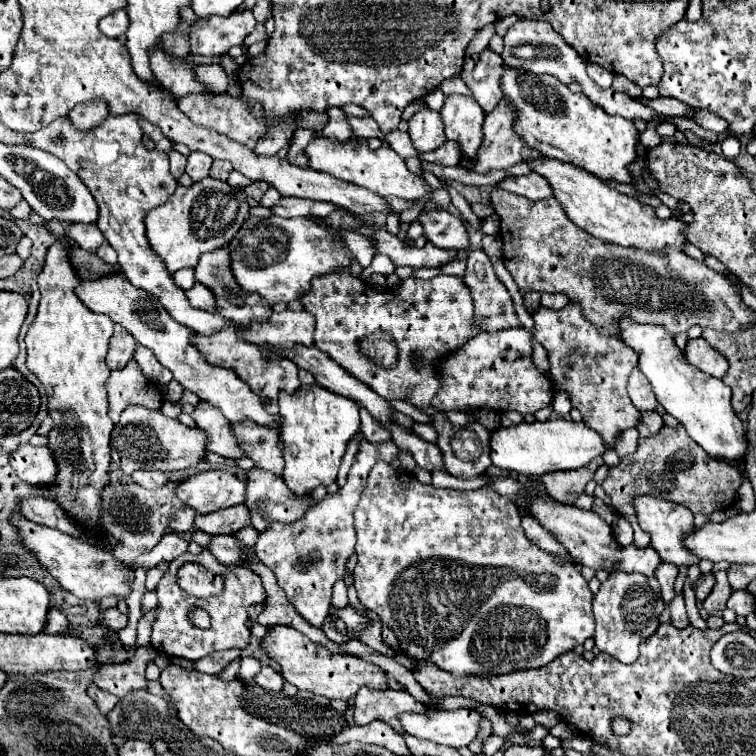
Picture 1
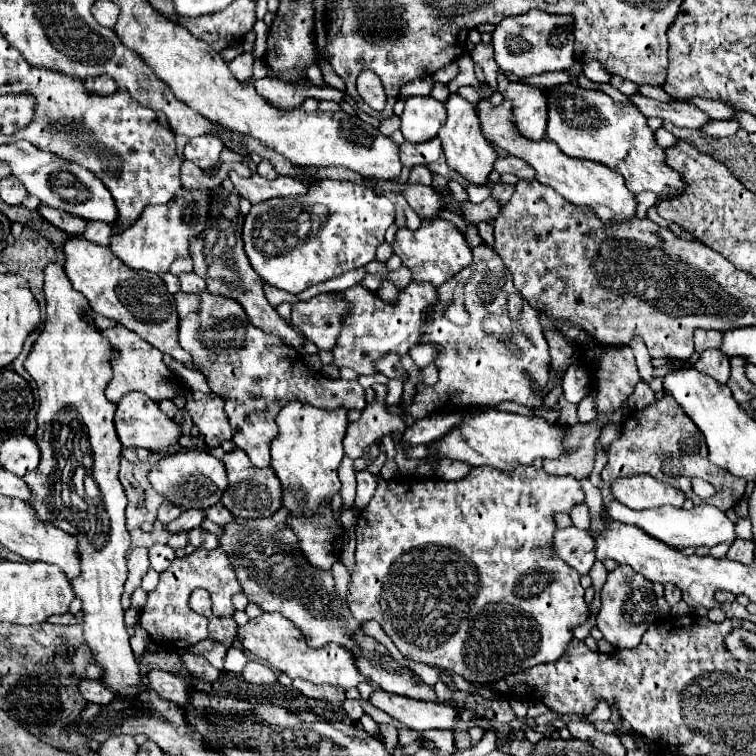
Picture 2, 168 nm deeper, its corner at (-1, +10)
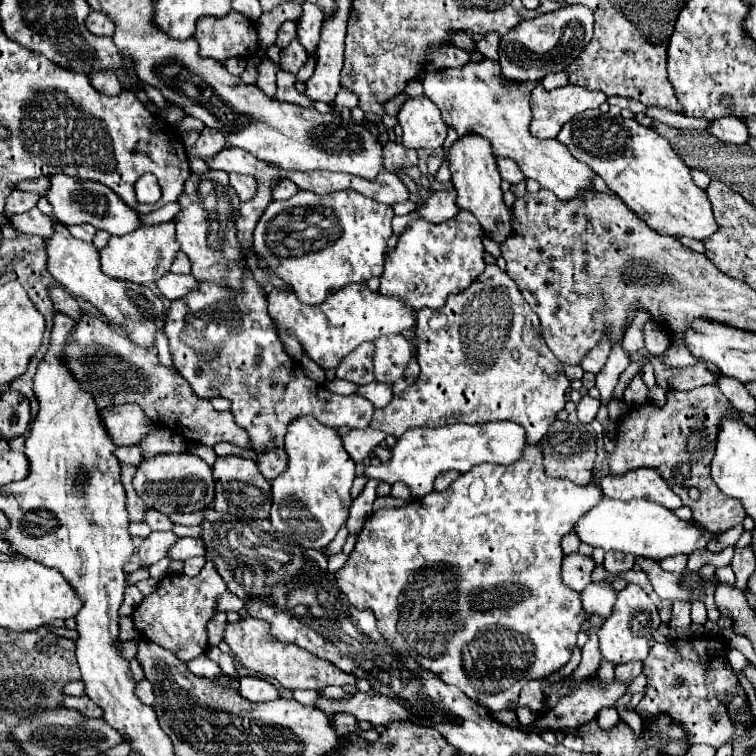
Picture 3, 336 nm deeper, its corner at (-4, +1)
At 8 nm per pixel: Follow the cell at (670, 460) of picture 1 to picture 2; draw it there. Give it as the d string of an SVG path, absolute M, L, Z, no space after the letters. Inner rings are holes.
M665 394L661 400L655 400L639 412L633 412L623 422L621 436L609 446L609 462L603 468L601 478L605 482L613 482L615 478L629 478L641 472L679 488L689 500L693 500L693 504L703 504L703 500L693 494L689 480L703 478L715 488L715 496L707 498L707 502L719 506L721 512L731 510L745 494L745 482L741 478L731 476L707 460L707 446L701 430L693 426L693 420L683 414L681 406L677 406L671 394Z

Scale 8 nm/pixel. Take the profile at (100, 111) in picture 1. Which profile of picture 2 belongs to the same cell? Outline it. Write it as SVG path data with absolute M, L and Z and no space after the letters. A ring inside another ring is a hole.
M87 78L85 80L85 86L89 92L93 94L101 94L101 96L107 96L107 94L113 94L117 90L117 84L113 82L113 78Z

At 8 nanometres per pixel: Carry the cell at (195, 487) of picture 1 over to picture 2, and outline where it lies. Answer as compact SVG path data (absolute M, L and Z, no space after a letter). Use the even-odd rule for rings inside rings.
M187 450L163 456L147 474L147 478L157 490L157 494L161 494L165 500L169 500L181 510L209 508L221 500L221 494L227 488L227 474L223 462L205 450Z

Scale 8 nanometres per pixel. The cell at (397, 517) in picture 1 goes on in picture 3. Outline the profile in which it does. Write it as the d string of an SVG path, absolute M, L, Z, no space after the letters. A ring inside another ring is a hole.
M532 445L524 453L524 459L520 459L520 463L516 463L512 467L496 467L490 463L472 467L472 471L460 475L460 479L456 479L456 483L452 483L452 487L448 487L442 493L432 491L424 499L414 499L412 503L408 503L404 507L374 511L366 519L362 531L358 533L356 547L350 553L346 565L336 571L336 581L342 589L342 593L348 597L348 601L356 609L372 609L372 613L376 615L376 621L378 621L378 631L384 635L386 643L390 647L394 647L396 653L412 657L422 669L432 671L448 685L460 687L460 691L464 691L470 699L474 699L494 711L510 709L520 695L524 675L526 675L526 681L544 679L544 677L550 677L552 673L560 671L570 661L572 649L576 645L576 633L580 631L580 625L586 621L586 613L582 609L580 593L566 587L562 581L560 563L562 563L564 553L560 547L560 539L566 533L570 533L576 527L578 519L588 509L596 507L596 503L600 503L600 499L602 499L602 491L598 485L580 487L568 479L546 477L544 467L542 467L542 453L538 451L536 445Z

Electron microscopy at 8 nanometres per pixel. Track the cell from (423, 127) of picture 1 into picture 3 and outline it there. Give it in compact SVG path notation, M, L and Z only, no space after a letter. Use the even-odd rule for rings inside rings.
M426 95L408 99L398 113L398 121L404 147L430 151L442 149L448 125L444 123L440 109Z

